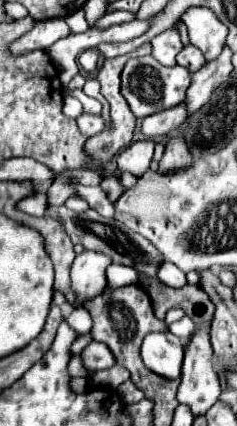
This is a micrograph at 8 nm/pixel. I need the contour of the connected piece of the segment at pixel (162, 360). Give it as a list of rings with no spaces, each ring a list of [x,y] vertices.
[[[151,332],[143,340],[141,358],[151,372],[177,380],[183,362],[183,342],[171,332]]]

